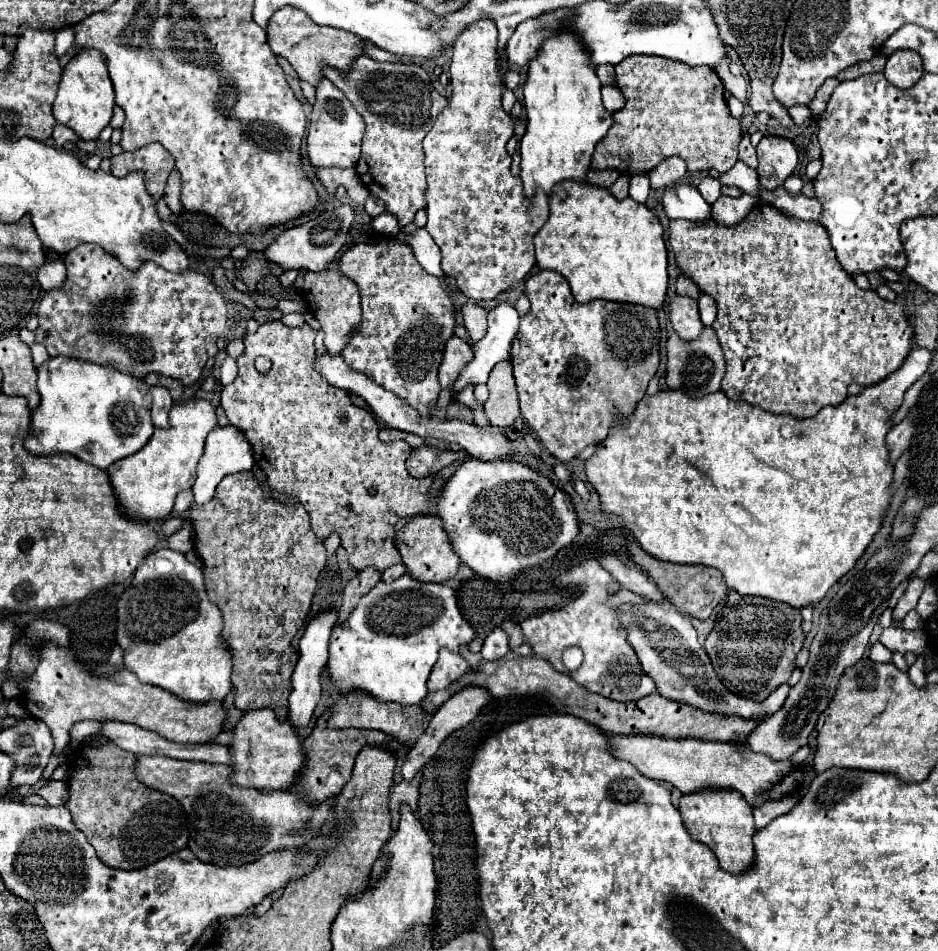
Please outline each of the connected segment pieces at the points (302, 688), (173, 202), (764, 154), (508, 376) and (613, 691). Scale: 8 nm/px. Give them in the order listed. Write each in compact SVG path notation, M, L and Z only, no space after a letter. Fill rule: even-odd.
M325 610L319 612L317 616L313 616L301 636L299 642L299 662L295 666L293 672L293 692L289 696L289 720L299 726L305 728L315 712L315 708L321 702L321 672L323 666L327 664L327 656L329 656L329 638L331 638L331 630L337 622L337 610Z
M173 172L167 180L167 188L165 188L165 202L169 206L171 212L181 212L183 206L179 202L179 174Z
M763 136L757 146L759 182L767 190L781 186L797 166L797 148L781 136Z
M509 360L493 368L487 388L491 396L485 402L485 414L491 420L491 426L499 428L513 426L515 420L521 418L521 412L519 412L519 396Z
M583 556L581 562L575 562L565 572L561 572L557 580L559 586L581 588L581 596L577 596L577 600L573 598L565 606L565 610L549 610L541 616L531 616L523 620L521 630L525 640L533 646L533 654L551 662L557 672L569 674L579 686L587 688L589 692L619 702L631 702L655 692L655 684L641 670L633 648L625 640L625 630L617 622L617 612L607 604L607 600L611 598L607 592L609 582L611 574L599 562L595 558ZM569 646L579 646L585 654L583 664L575 672L569 672L561 662L561 654Z

